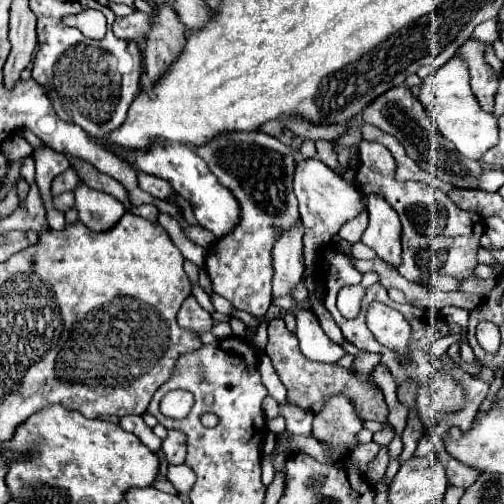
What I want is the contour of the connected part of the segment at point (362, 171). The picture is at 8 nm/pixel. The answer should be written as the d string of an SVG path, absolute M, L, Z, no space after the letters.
M375 141L359 143L361 167L357 169L357 187L365 195L379 193L383 195L393 209L399 213L403 231L401 231L401 265L397 271L409 281L423 281L431 275L451 275L463 279L473 275L477 267L477 247L479 239L485 233L483 217L477 213L467 213L459 209L441 189L435 189L423 181L397 181L395 179L395 159L389 149Z

